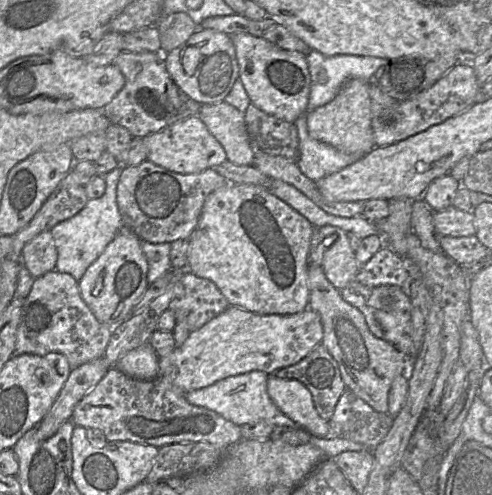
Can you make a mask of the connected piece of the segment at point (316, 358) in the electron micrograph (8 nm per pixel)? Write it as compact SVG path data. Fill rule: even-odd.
M321 343L301 361L273 375L301 382L311 393L316 411L327 422L346 390L337 362Z

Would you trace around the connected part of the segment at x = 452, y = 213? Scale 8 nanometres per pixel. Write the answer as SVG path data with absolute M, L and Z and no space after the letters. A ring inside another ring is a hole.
M453 205L433 212L433 223L441 236L467 237L476 235L472 211L462 211Z

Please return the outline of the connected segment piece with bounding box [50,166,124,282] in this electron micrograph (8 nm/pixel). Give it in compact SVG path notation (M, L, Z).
M120 166L104 175L105 193L100 198L89 199L76 215L51 229L58 253L57 272L68 273L79 282L87 268L103 253L124 225L117 204L117 186L122 170L123 166Z

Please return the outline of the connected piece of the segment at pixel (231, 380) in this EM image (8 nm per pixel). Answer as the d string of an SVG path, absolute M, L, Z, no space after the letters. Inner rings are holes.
M261 371L231 376L211 386L188 392L186 399L191 405L212 410L239 427L264 422L274 427L300 428L297 423L283 414L270 399L267 393L268 377L269 375Z

